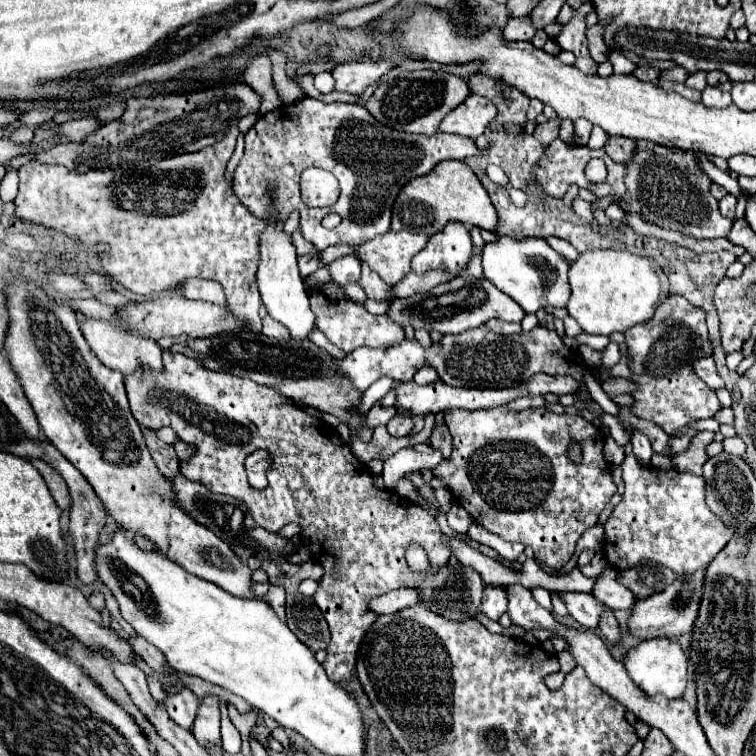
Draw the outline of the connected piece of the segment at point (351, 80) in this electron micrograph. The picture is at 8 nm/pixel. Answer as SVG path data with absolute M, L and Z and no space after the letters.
M386 57L366 59L366 61L354 61L354 63L338 65L338 71L332 73L332 75L336 79L336 89L338 91L348 91L348 93L362 95L366 87L376 85L378 79L394 67L396 65Z

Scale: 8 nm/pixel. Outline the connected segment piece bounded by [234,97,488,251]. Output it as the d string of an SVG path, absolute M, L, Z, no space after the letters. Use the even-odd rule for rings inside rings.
M304 97L302 101L296 101L292 105L282 105L270 113L260 115L260 119L254 123L254 127L246 133L246 149L244 157L234 173L234 191L240 197L240 201L252 211L256 217L264 219L268 213L268 195L266 195L266 183L276 183L276 199L280 197L278 209L282 209L280 219L288 219L288 215L298 209L300 211L300 229L304 239L308 239L318 251L324 251L330 245L336 243L352 243L360 245L376 235L382 235L390 229L390 217L392 217L392 203L398 195L398 191L404 187L408 179L422 177L426 171L432 171L432 167L442 159L466 159L470 155L486 155L488 149L480 149L474 139L462 137L462 135L446 135L446 133L434 133L434 135L412 135L402 133L396 129L386 127L378 119L374 119L364 105L352 105L352 103L322 103L314 97ZM306 167L320 167L326 171L332 171L334 177L340 181L340 199L332 207L314 209L306 207L300 199L300 173ZM326 213L338 213L342 215L342 223L336 229L324 229L322 217Z

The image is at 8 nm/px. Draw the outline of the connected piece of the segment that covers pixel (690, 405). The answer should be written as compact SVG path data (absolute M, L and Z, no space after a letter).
M668 295L668 299L658 307L656 315L648 323L640 323L626 331L626 361L632 371L632 383L638 387L630 395L634 397L634 405L630 411L638 419L648 419L660 425L668 435L676 435L682 427L698 421L714 417L718 409L722 409L716 393L702 381L692 369L692 363L700 357L708 357L712 353L708 327L706 327L706 313L700 307L694 307L680 295Z

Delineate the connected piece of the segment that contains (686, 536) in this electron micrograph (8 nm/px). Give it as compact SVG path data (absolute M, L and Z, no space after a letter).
M634 455L622 463L626 485L624 499L614 507L604 523L604 557L618 569L630 569L640 561L656 561L678 575L706 567L734 537L736 529L726 527L722 519L706 505L706 481L692 473L641 467Z

